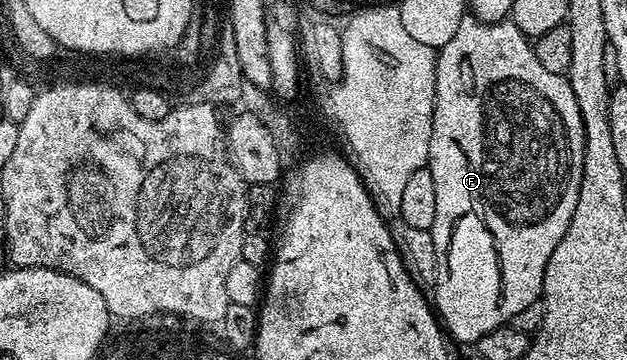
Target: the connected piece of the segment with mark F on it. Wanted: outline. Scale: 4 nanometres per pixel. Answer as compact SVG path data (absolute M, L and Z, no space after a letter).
M466 16L466 19L459 21L455 25L452 32L452 40L448 40L448 44L444 44L437 51L438 63L436 64L436 84L434 85L434 115L432 116L432 136L430 137L430 160L428 169L432 172L432 180L436 187L436 220L429 230L432 236L432 244L436 244L436 264L438 271L436 272L436 280L432 293L432 306L436 311L437 317L440 319L441 325L444 327L445 333L451 339L455 338L458 342L470 342L477 344L480 336L484 336L484 332L492 332L492 328L500 328L509 324L516 312L521 312L528 304L532 304L540 298L542 292L542 281L544 280L544 268L548 268L548 256L552 256L552 248L556 248L556 244L560 244L560 236L564 236L564 232L568 232L568 224L572 220L572 212L576 212L576 196L580 196L580 180L582 179L582 165L584 164L584 124L580 116L580 108L576 104L576 96L572 96L572 88L570 87L569 77L565 74L557 74L556 72L547 72L540 60L536 60L536 52L532 45L531 39L520 32L520 28L516 28L516 24L509 20L500 22L482 22L479 18Z

